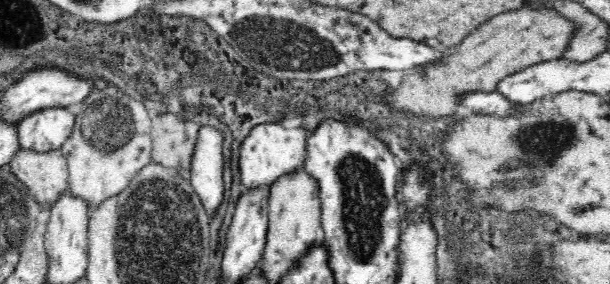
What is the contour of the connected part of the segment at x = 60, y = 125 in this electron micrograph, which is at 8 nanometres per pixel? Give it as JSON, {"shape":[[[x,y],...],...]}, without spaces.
{"shape":[[[46,109],[16,126],[18,146],[32,153],[61,150],[73,131],[74,115],[70,109]]]}

